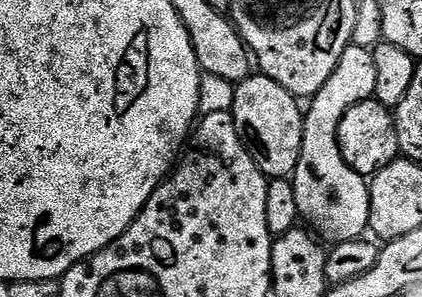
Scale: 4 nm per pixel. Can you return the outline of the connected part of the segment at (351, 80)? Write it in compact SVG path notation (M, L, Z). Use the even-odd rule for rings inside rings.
M357 45L347 46L334 69L333 76L325 82L321 92L314 95L304 111L302 126L301 156L291 181L296 193L297 208L300 217L312 226L312 229L329 244L345 243L349 240L364 237L370 227L369 212L371 211L370 185L364 175L349 168L348 162L341 156L339 146L339 126L345 112L355 104L370 101L377 88L377 66L374 53Z

